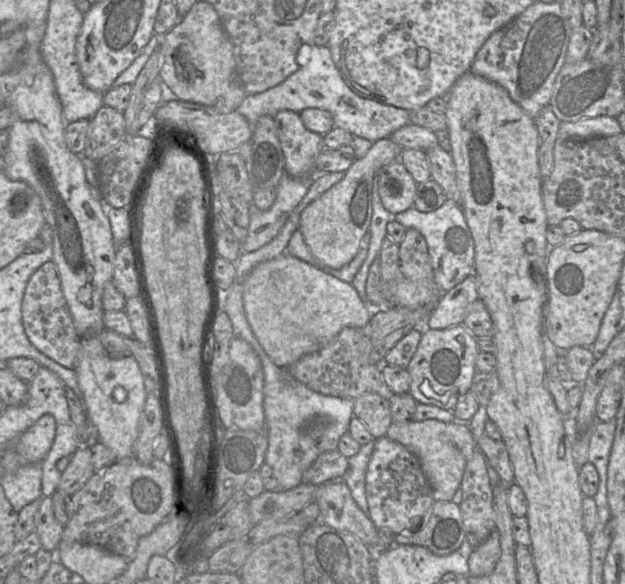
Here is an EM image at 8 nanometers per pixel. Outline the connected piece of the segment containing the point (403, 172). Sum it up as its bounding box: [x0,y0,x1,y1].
[378,160,417,214]

